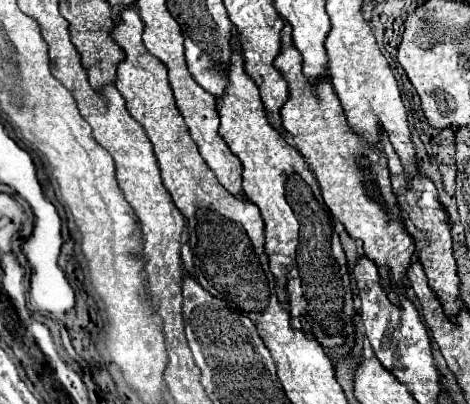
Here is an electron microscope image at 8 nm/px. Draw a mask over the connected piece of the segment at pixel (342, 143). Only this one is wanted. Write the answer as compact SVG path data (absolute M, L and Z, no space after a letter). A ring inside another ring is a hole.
M286 25L286 31L282 33L282 49L274 59L274 67L288 83L288 101L280 109L284 131L290 135L294 147L304 155L308 167L316 175L324 203L328 205L332 215L336 215L338 221L346 227L352 239L364 241L364 255L376 263L388 297L392 299L392 303L398 303L398 297L390 289L390 285L402 285L402 275L406 273L414 255L414 241L404 229L402 211L390 187L388 159L384 151L364 141L350 127L328 77L320 75L318 81L310 81L304 77L302 55L298 53L298 49L294 49L290 31L292 27Z

